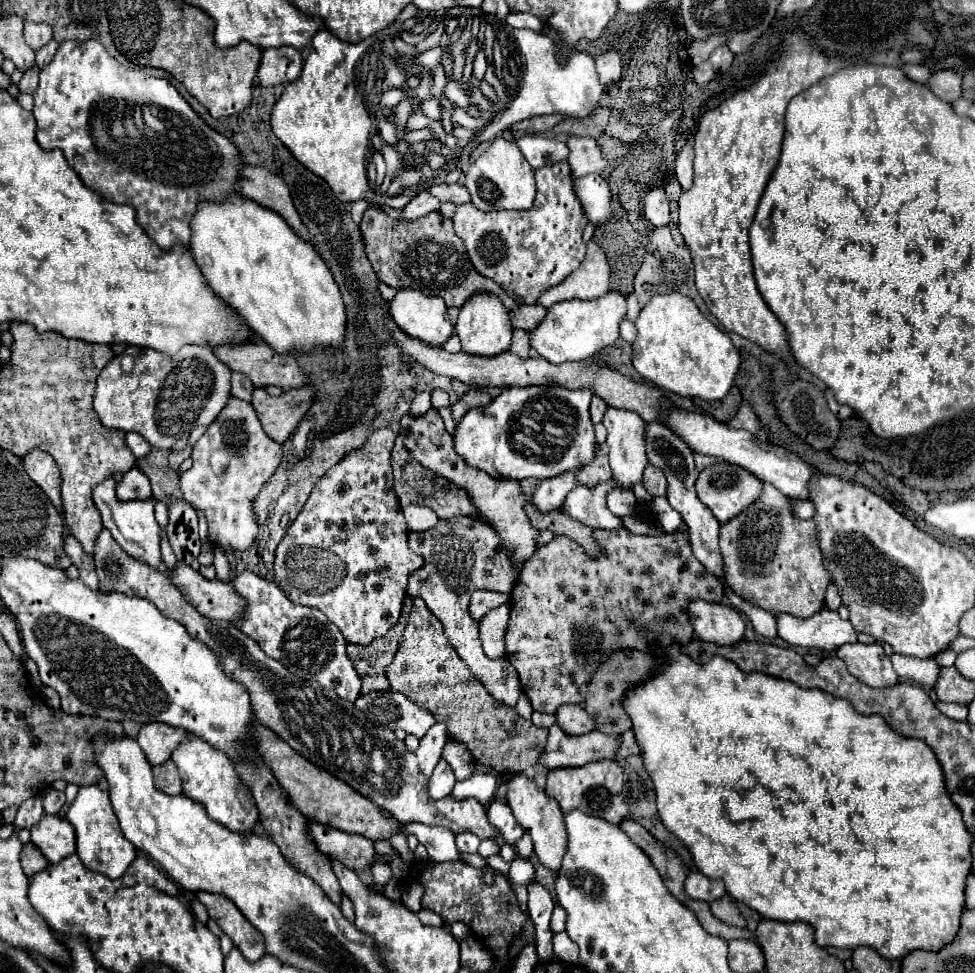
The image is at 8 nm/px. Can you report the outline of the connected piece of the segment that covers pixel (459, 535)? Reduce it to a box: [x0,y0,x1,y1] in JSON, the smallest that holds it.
[408,519,520,705]

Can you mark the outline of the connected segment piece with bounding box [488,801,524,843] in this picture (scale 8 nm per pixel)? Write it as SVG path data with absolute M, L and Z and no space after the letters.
M492 801L490 803L490 807L488 807L488 821L502 833L502 837L508 843L516 843L524 835L524 829L514 819L510 807L506 803L502 803L502 801Z

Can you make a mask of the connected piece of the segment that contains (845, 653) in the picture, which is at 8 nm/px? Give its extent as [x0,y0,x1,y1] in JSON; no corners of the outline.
[836,643,898,687]

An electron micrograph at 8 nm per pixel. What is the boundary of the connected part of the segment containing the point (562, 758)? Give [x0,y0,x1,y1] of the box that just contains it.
[540,725,622,769]

